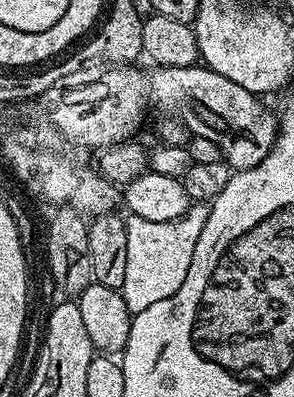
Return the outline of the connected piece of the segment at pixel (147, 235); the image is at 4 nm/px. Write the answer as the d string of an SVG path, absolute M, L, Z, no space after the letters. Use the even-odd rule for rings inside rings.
M193 202L182 217L174 221L151 223L145 219L126 222L126 281L122 294L129 311L133 315L142 313L142 309L150 309L154 301L166 301L186 281L186 272L190 270L190 257L194 257L194 245L198 245L198 237L202 233L202 225L206 225L209 204Z

